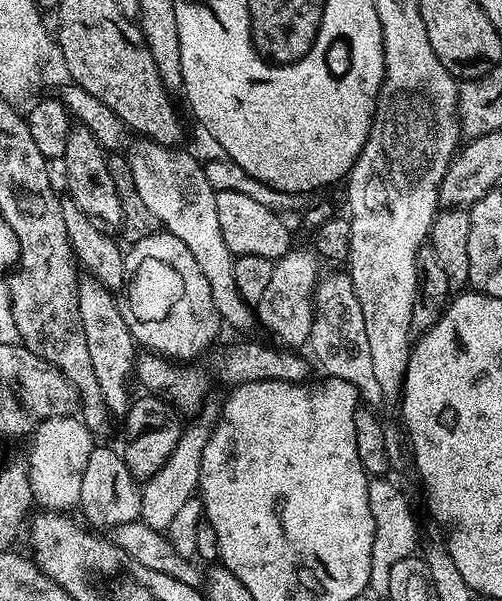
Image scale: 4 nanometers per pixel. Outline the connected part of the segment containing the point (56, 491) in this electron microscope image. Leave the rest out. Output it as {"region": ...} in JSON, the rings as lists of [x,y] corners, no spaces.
{"region":[[[76,417],[47,419],[36,428],[30,439],[32,452],[27,452],[26,458],[32,497],[41,508],[68,513],[79,504],[82,473],[86,470],[86,461],[90,461],[94,446],[92,439],[94,432]]]}

